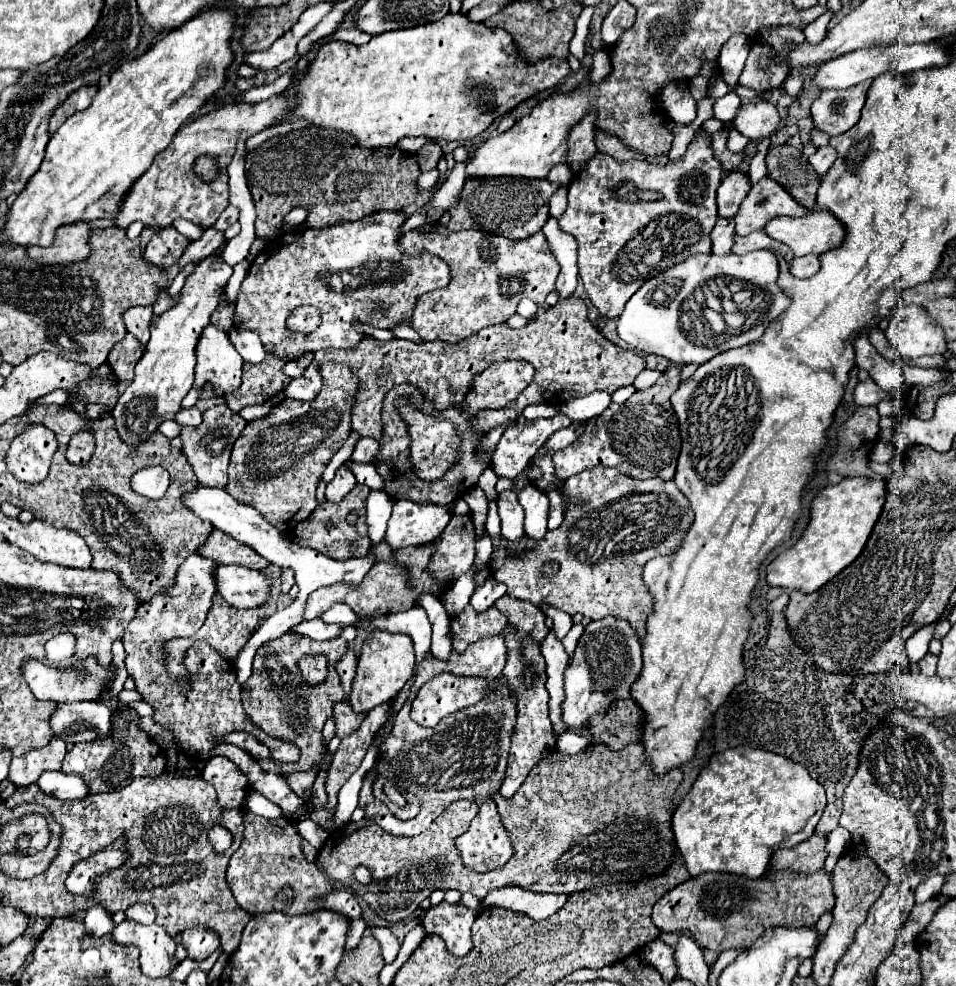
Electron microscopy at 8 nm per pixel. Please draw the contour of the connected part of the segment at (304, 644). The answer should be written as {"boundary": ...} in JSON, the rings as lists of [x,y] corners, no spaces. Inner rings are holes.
{"boundary":[[[286,633],[278,639],[272,639],[270,643],[264,643],[258,649],[258,653],[254,657],[252,675],[242,685],[242,707],[244,707],[248,719],[256,727],[260,727],[264,733],[268,733],[270,737],[294,743],[300,749],[300,761],[298,763],[276,765],[268,757],[268,749],[256,749],[256,745],[252,745],[252,737],[246,735],[246,733],[240,733],[240,731],[222,735],[218,741],[238,745],[246,753],[250,753],[264,771],[276,773],[276,775],[282,775],[282,777],[290,775],[290,773],[296,773],[296,771],[308,771],[314,765],[318,765],[318,769],[330,765],[334,755],[322,743],[324,741],[322,739],[322,727],[324,727],[326,719],[332,715],[334,703],[344,701],[344,691],[342,691],[338,673],[334,671],[334,661],[338,657],[342,657],[346,653],[346,649],[348,649],[348,643],[342,637],[330,639],[330,641],[312,641],[312,639],[302,637],[302,635]],[[318,653],[328,659],[328,677],[326,677],[324,683],[320,683],[320,687],[310,687],[308,683],[302,683],[298,663],[300,663],[302,657],[318,655]]]}

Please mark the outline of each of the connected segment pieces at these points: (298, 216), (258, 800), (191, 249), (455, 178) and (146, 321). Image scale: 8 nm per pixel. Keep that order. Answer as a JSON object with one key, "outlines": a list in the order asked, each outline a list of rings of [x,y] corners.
{"outlines":[[[[294,207],[286,217],[284,217],[284,223],[290,223],[290,225],[300,225],[306,217],[308,217],[310,209],[308,207]]],[[[258,791],[248,794],[245,801],[245,808],[253,814],[267,819],[284,817],[280,807],[274,805],[274,803],[265,798],[261,793],[258,793]]],[[[208,227],[198,241],[192,241],[186,247],[184,255],[180,257],[180,267],[184,267],[190,261],[198,261],[198,259],[204,259],[204,257],[212,255],[218,249],[220,243],[224,243],[224,233],[214,229],[214,227]]],[[[456,163],[454,169],[450,171],[448,179],[440,187],[440,191],[436,193],[436,197],[428,203],[428,209],[440,207],[444,211],[450,211],[458,201],[458,193],[462,191],[464,181],[466,181],[466,163]]],[[[134,307],[124,313],[124,323],[128,333],[132,333],[140,343],[147,343],[150,338],[150,319],[152,307]]]]}

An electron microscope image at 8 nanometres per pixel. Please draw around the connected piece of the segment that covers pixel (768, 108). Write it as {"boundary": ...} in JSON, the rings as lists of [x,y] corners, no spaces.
{"boundary":[[[756,101],[742,105],[732,119],[732,127],[748,139],[762,139],[772,135],[780,127],[780,115],[770,101]]]}

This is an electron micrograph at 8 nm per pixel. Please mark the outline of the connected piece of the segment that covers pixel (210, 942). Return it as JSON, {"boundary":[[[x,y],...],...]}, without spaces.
{"boundary":[[[190,927],[180,933],[180,941],[184,943],[188,957],[194,961],[208,959],[220,947],[220,935],[216,931],[204,927]]]}

